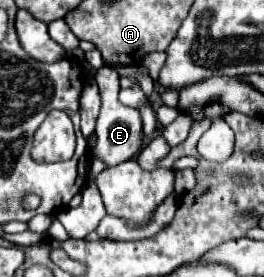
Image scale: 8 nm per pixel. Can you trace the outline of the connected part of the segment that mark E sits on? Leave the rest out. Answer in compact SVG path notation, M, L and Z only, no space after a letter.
M104 67L100 69L100 77L98 77L98 87L100 87L100 95L102 95L102 109L100 109L100 117L96 121L96 137L98 143L94 147L94 157L98 157L100 161L106 161L110 167L118 165L126 159L132 159L134 155L140 153L142 143L144 143L144 131L142 131L142 118L140 113L132 107L126 107L118 101L118 91L120 91L120 83L118 83L118 73L112 67Z

